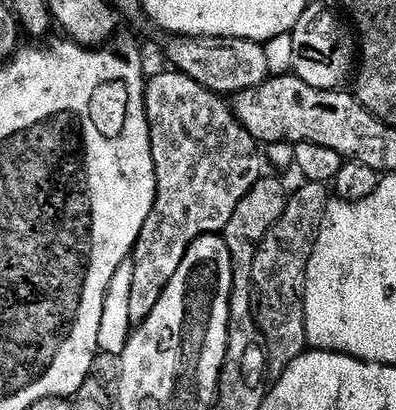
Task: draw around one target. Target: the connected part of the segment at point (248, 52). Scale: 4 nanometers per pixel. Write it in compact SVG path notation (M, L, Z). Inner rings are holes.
M179 38L167 48L167 56L174 67L211 92L238 94L245 92L265 80L259 71L263 68L264 49L250 42L208 42L202 38Z

